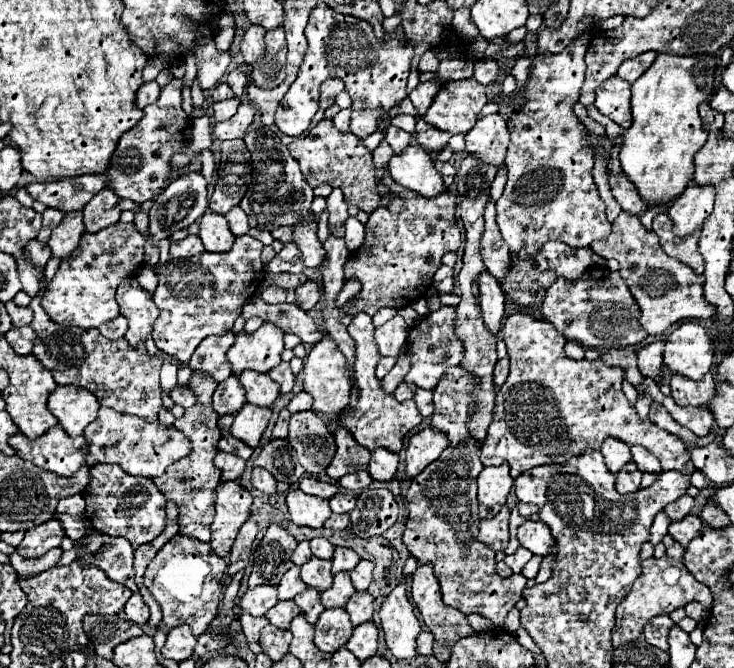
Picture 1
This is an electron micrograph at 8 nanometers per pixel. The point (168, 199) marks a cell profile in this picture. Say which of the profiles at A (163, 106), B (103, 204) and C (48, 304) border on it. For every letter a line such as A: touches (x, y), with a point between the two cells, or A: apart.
A: touches (169, 183)
B: apart
C: touches (144, 252)

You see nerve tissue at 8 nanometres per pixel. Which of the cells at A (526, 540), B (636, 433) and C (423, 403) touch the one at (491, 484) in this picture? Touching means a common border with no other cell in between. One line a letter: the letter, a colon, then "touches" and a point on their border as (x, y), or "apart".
A: apart
B: touches (501, 464)
C: apart

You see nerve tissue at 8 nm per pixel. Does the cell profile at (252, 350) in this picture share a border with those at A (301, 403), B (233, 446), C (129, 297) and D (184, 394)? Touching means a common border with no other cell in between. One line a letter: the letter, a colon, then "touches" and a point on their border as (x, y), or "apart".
A: apart
B: apart
C: apart
D: apart

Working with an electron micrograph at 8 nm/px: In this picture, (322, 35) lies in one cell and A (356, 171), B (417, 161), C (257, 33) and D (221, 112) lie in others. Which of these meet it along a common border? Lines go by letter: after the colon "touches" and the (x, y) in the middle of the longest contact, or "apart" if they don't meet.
A: touches (355, 135)
B: apart
C: apart
D: apart

